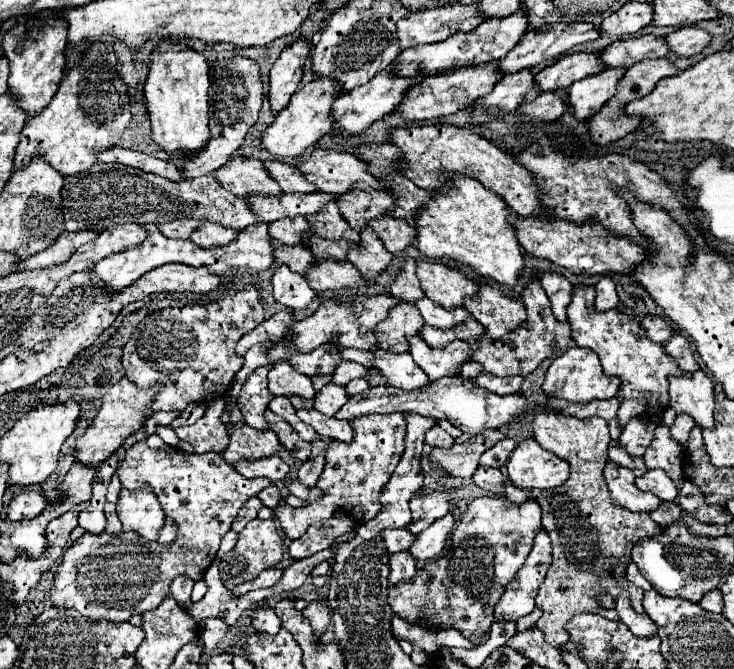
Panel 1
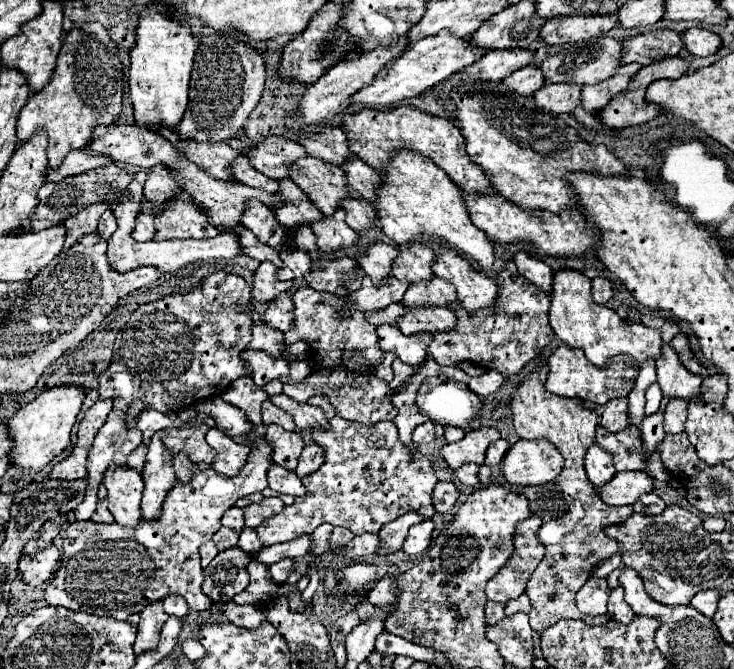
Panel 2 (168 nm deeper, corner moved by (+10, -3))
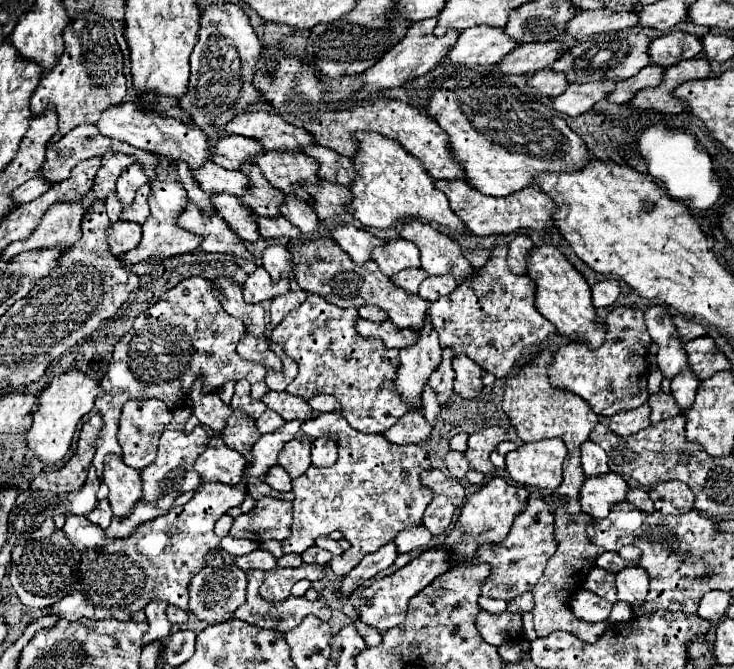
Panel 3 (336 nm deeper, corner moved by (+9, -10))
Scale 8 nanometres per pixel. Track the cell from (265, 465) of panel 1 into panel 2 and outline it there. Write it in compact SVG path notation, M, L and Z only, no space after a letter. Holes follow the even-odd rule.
M216 428L208 430L206 442L216 450L212 468L224 476L236 476L248 458L250 446L234 444L234 440L230 440L224 432L218 432Z

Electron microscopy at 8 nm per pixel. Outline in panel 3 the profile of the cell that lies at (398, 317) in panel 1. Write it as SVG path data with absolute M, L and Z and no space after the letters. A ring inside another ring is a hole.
M363 305L363 307L359 307L359 315L361 315L363 319L371 321L371 323L383 323L383 321L387 321L387 313L381 311L381 309L375 307L375 305Z

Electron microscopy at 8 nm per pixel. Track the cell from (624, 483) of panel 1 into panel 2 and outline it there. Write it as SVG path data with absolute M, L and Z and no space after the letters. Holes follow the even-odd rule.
M594 442L594 446L590 446L586 450L584 468L586 468L588 478L590 478L590 482L594 486L606 484L614 476L614 472L616 472L616 468L614 468L614 464L610 460L610 454L604 448L600 448L596 442Z

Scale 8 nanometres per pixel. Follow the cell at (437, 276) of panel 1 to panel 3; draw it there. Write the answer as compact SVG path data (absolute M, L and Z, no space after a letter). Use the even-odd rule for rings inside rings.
M405 239L387 241L385 247L379 247L379 251L375 251L373 261L389 277L393 277L393 275L397 275L399 271L405 271L405 269L421 267L417 245L413 245L411 241L405 241Z

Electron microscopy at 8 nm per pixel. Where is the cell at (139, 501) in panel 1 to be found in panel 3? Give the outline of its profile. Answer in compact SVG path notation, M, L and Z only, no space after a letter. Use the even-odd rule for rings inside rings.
M107 455L103 469L103 483L109 487L109 505L115 517L127 517L133 513L141 499L141 473L127 467L121 457Z

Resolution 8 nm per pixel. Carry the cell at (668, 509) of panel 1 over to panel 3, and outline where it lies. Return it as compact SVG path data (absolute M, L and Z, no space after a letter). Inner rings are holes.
M631 489L631 491L627 493L627 501L633 503L635 507L639 507L639 511L645 511L645 513L653 513L653 511L655 511L649 495L647 495L643 489Z

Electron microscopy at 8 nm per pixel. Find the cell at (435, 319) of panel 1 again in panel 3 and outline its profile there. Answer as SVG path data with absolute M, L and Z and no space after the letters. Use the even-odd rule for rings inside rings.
M445 275L445 277L427 277L423 279L421 287L419 287L419 297L425 299L425 301L435 301L443 295L449 295L453 293L457 287L457 281L451 279L451 275Z

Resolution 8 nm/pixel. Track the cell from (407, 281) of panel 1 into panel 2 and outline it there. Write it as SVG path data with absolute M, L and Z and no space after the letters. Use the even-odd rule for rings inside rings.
M374 242L368 246L368 250L364 250L358 256L358 264L372 278L374 284L380 284L380 280L390 274L390 266L392 260L396 260L396 256L398 248L384 242Z

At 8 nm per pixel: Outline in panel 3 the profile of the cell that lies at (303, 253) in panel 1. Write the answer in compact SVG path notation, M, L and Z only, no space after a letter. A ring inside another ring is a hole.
M189 203L189 207L179 217L179 227L187 227L187 231L197 233L203 237L203 243L199 245L201 251L207 253L227 253L231 257L253 261L253 253L247 251L243 239L231 231L231 227L219 219L217 215L203 215L195 203Z

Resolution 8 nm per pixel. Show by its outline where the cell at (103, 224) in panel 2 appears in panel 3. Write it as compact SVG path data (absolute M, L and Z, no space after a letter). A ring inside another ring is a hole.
M113 195L111 199L107 199L107 203L105 203L105 209L107 209L109 221L111 221L111 223L117 223L117 221L119 221L119 213L123 211L123 207L119 207L119 201L115 199L115 195Z

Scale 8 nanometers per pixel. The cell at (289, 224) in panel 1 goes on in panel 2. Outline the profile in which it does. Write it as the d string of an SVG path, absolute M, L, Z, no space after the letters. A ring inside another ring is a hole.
M252 200L250 208L246 208L246 212L242 214L242 226L252 230L260 242L268 242L276 224L278 220L274 218L272 210L266 208L266 204L262 204L260 200Z

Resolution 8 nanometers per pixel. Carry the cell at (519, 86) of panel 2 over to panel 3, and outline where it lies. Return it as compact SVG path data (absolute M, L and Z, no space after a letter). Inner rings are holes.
M541 69L537 73L533 73L527 79L527 89L529 95L541 99L541 97L555 97L561 95L561 91L567 87L567 79L565 75L559 75L551 69Z

